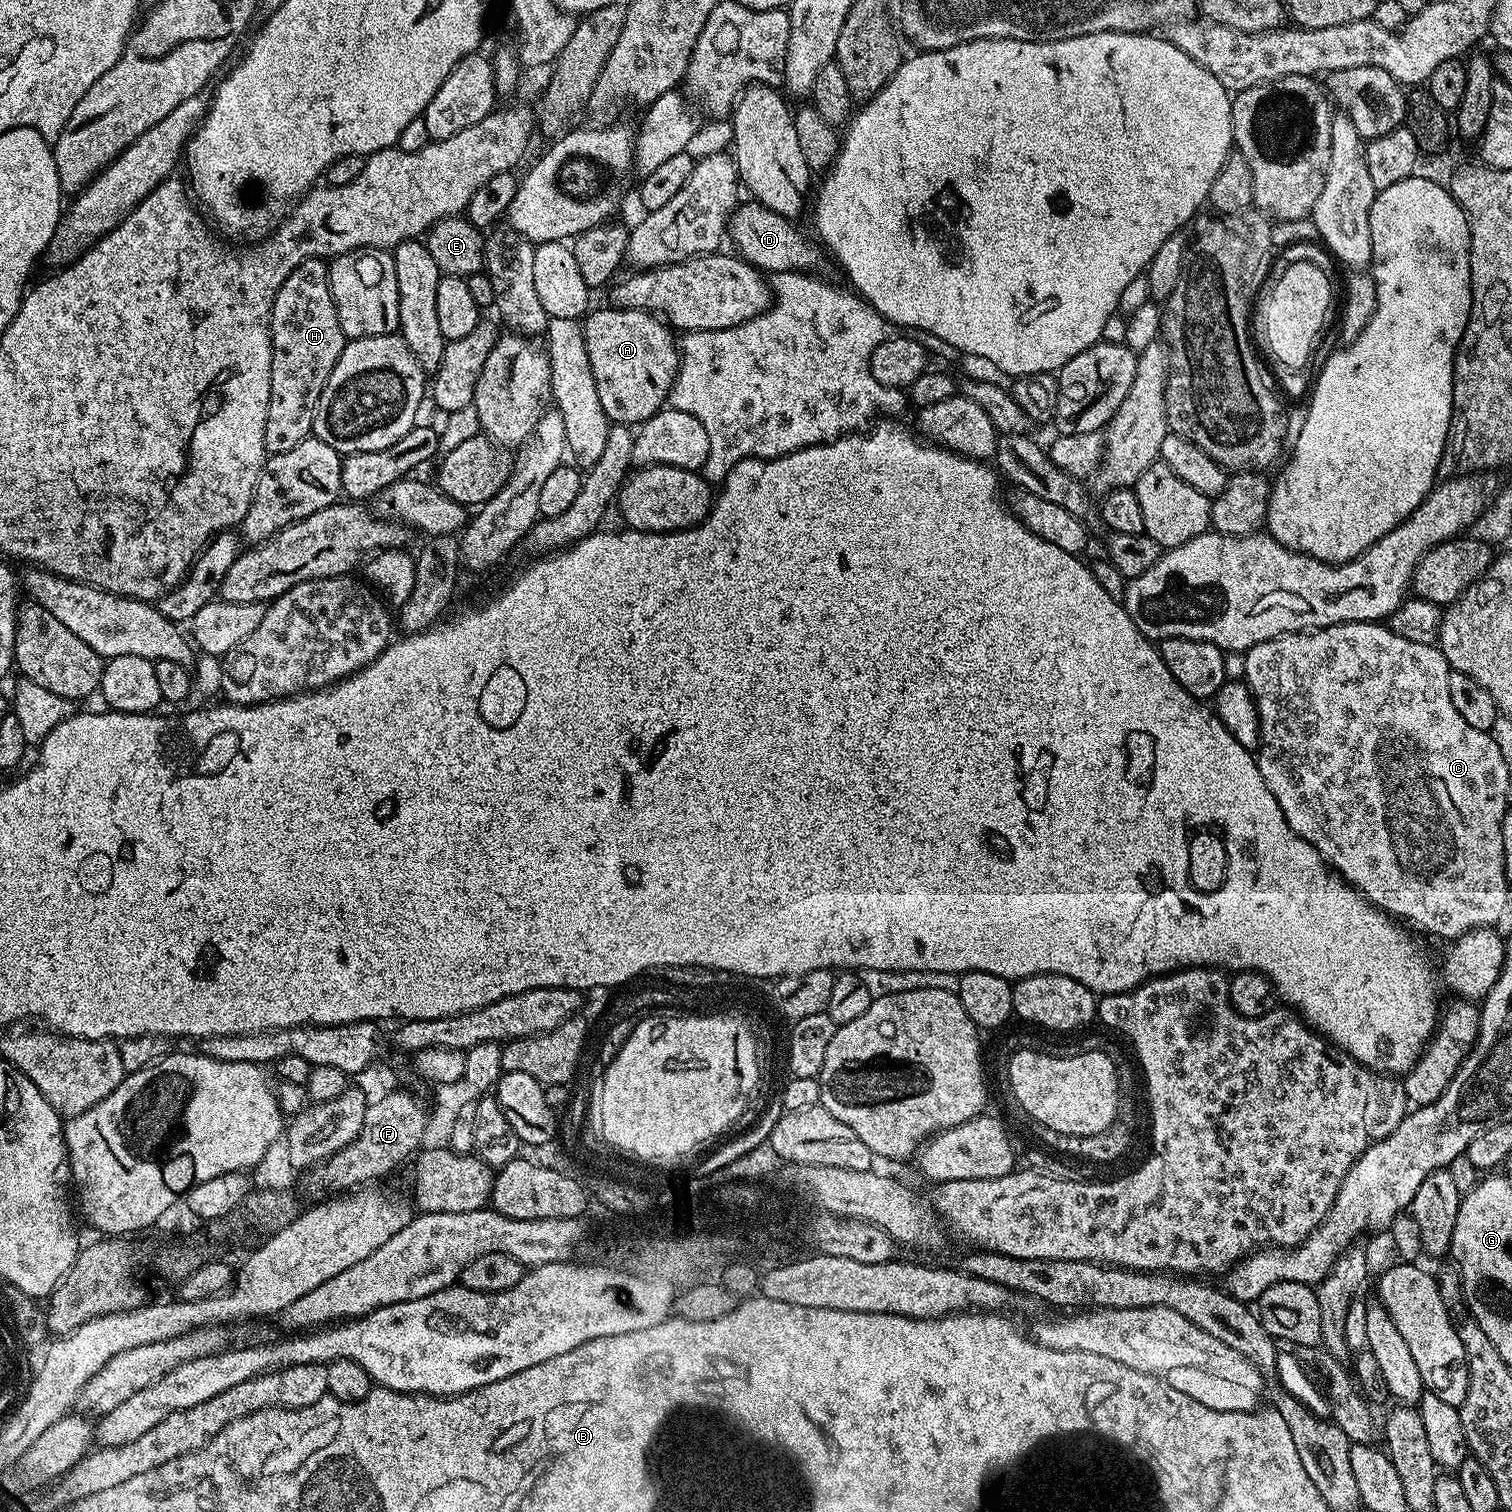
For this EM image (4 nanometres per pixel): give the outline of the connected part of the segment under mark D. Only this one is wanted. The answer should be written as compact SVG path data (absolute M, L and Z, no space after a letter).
M755 202L741 203L728 221L727 235L736 243L735 251L755 268L768 274L778 272L819 273L826 261L826 252L815 239L800 236L793 221L787 216L774 214L774 210L763 208Z

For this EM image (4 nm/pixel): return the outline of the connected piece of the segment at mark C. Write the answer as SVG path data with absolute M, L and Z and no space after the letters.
M1351 620L1349 624L1335 624L1307 632L1287 632L1275 636L1273 640L1258 642L1243 653L1242 660L1242 680L1252 693L1252 701L1256 703L1260 719L1260 742L1254 752L1256 768L1262 774L1266 786L1270 786L1270 794L1278 798L1278 806L1282 806L1282 814L1290 830L1314 846L1324 861L1352 887L1357 888L1370 903L1409 925L1417 924L1441 936L1444 942L1451 942L1475 928L1499 925L1499 920L1508 908L1510 888L1502 850L1502 822L1505 814L1510 811L1510 773L1506 770L1506 758L1502 758L1502 750L1498 750L1498 742L1491 731L1474 729L1455 710L1447 685L1450 669L1439 647L1436 644L1410 642L1380 622Z

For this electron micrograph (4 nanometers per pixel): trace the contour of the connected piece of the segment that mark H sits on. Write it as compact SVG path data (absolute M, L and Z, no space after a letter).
M323 259L304 260L282 282L272 307L272 361L270 362L270 406L266 410L265 453L294 450L298 442L312 435L312 423L318 406L318 398L338 362L346 343L342 326L338 322L338 310L330 294L328 264Z

